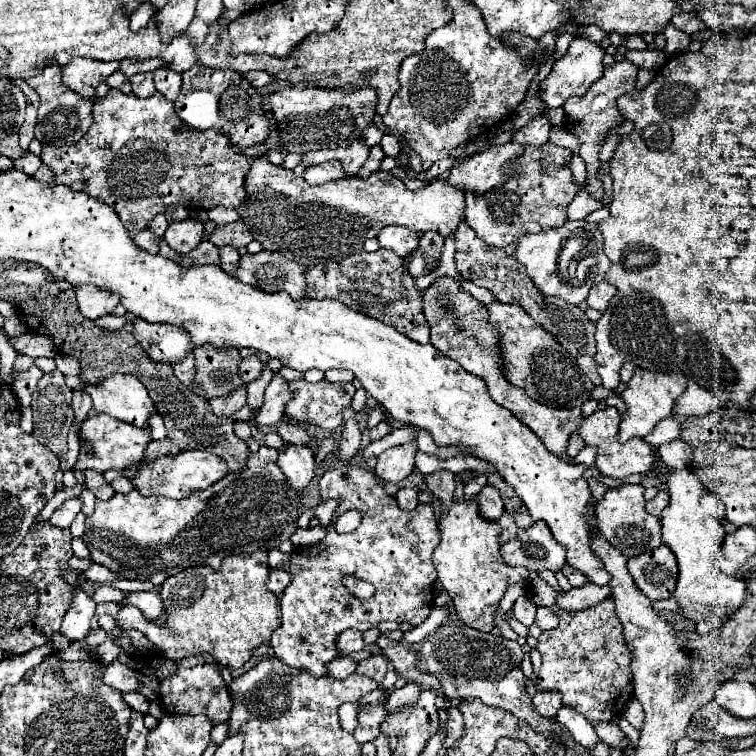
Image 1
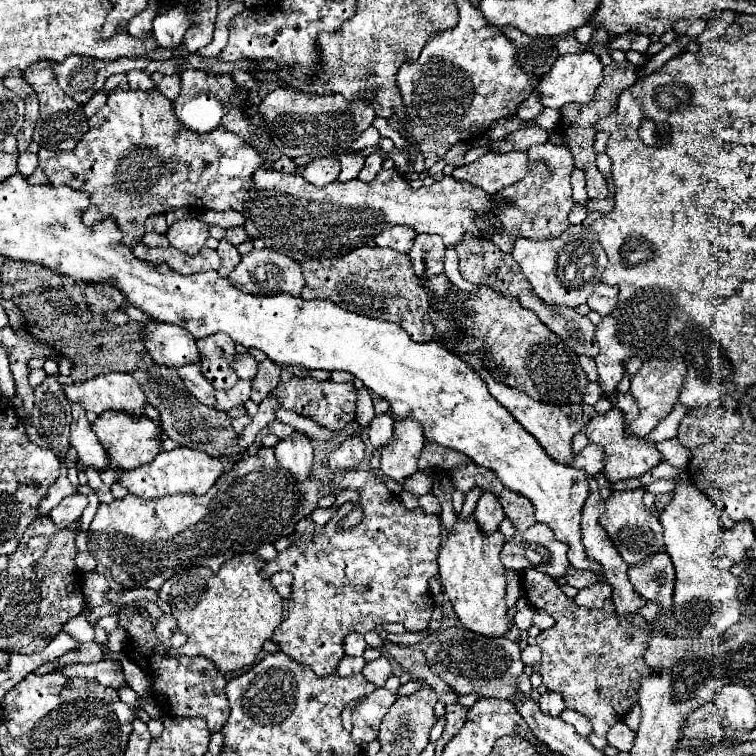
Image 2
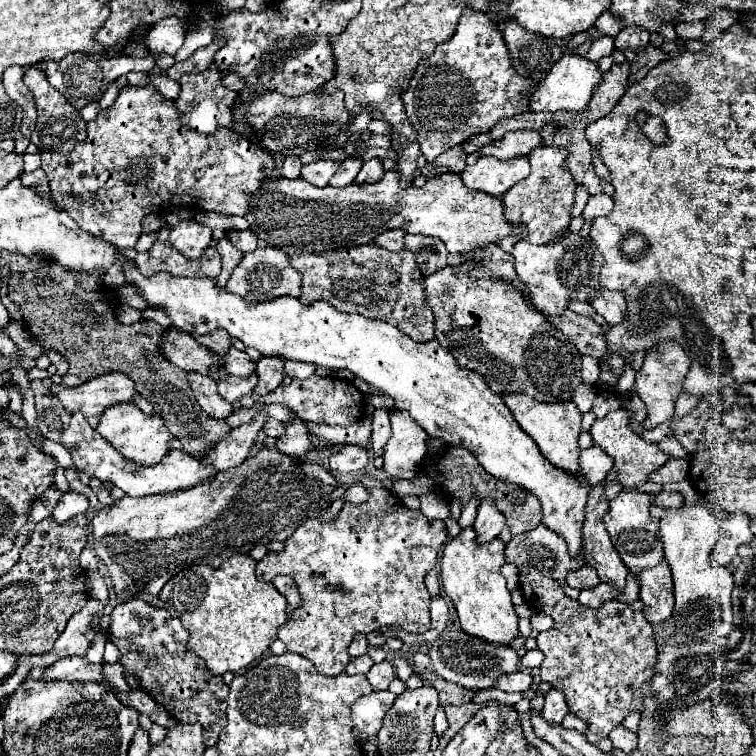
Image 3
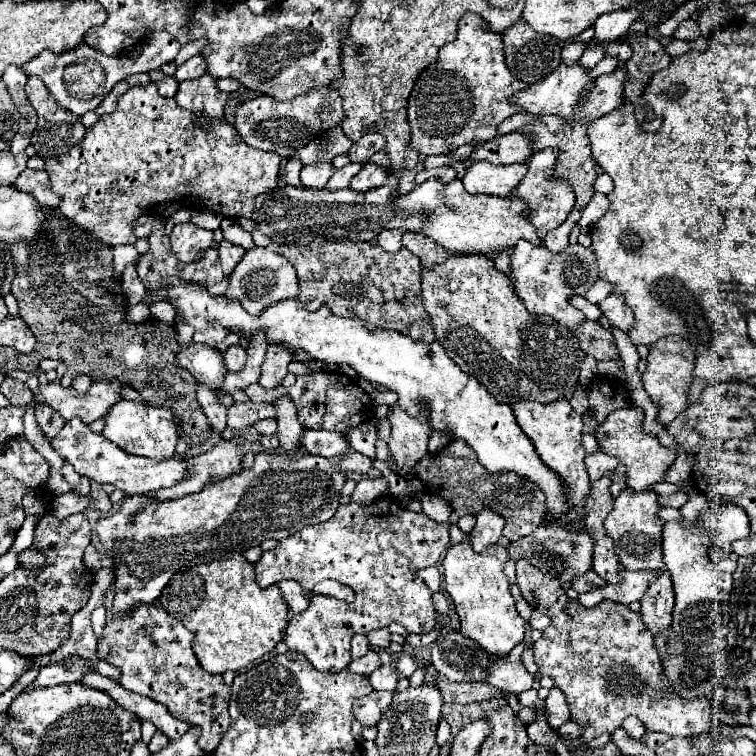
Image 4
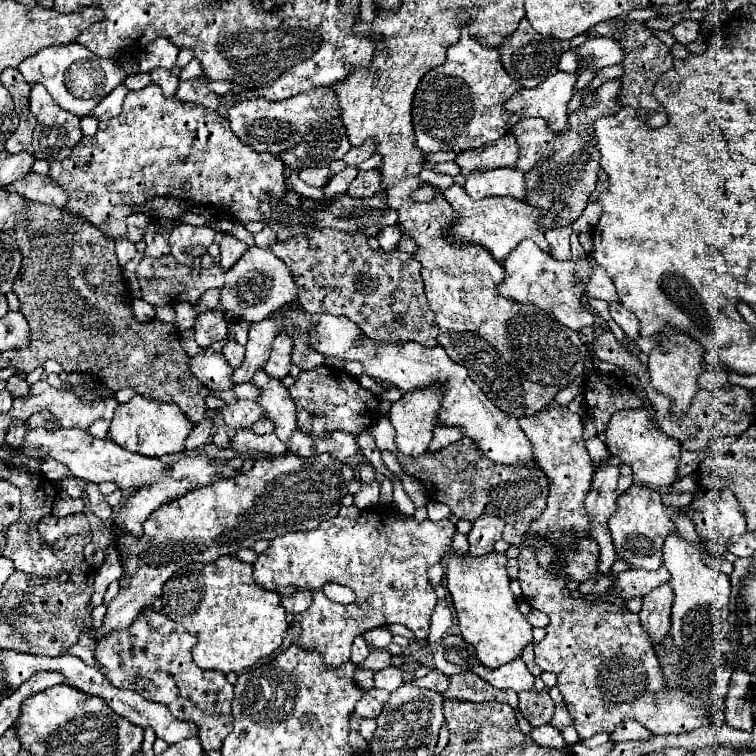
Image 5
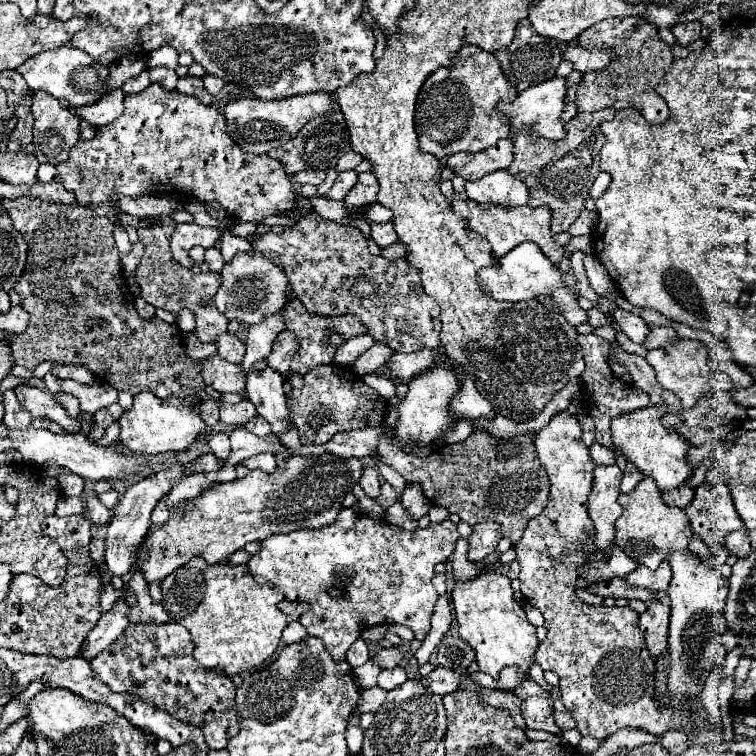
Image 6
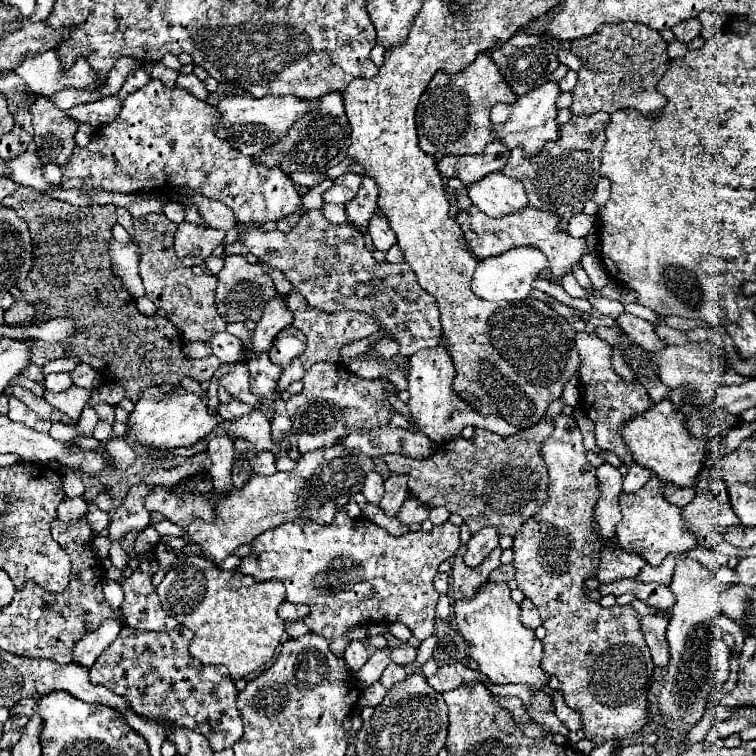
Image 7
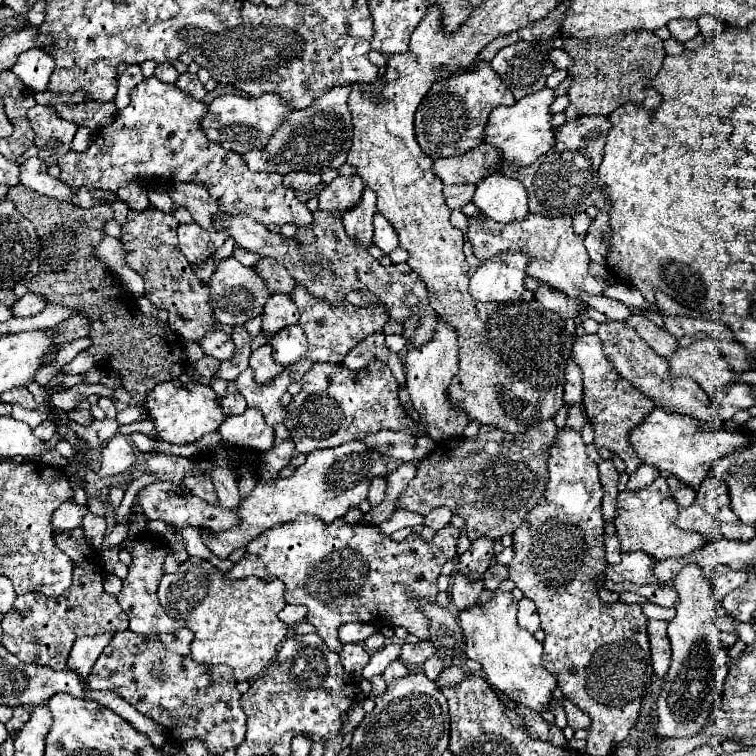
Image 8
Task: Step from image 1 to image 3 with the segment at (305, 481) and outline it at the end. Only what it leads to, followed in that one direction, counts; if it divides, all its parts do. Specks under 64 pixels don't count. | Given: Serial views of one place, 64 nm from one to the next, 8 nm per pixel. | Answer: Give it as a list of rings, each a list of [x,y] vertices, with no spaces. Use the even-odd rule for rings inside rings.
[[[292,412],[292,422],[286,424],[284,436],[278,438],[276,442],[278,450],[284,450],[288,456],[298,458],[300,462],[304,462],[304,456],[310,450],[310,440],[308,440],[308,428],[302,420],[296,418],[296,414]]]

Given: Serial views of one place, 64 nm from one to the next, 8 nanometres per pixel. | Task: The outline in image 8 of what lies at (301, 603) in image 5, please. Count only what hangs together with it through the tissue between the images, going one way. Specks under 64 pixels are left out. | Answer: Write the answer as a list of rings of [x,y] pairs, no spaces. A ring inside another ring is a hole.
[[[286,606],[278,616],[284,624],[296,626],[298,622],[302,622],[306,618],[306,608],[304,606]]]

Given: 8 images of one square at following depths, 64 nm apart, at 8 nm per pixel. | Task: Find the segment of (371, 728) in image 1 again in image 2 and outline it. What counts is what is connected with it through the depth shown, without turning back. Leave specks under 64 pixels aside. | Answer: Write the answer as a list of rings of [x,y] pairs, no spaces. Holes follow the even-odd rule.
[[[376,688],[370,696],[360,700],[352,708],[352,738],[358,746],[366,746],[368,742],[378,738],[380,722],[396,698],[398,696],[394,692],[386,688]]]

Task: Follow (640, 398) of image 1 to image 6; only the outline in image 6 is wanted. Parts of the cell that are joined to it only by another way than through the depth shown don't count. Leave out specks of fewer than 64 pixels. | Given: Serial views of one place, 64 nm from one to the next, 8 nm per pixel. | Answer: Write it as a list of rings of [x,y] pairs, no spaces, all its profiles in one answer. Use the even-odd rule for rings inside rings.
[[[674,340],[662,348],[648,350],[646,360],[654,368],[660,386],[664,386],[666,390],[672,390],[682,400],[684,408],[692,408],[696,404],[696,400],[700,400],[710,391],[708,380],[714,374],[714,370],[708,366],[708,354],[710,354],[710,350],[702,342]]]

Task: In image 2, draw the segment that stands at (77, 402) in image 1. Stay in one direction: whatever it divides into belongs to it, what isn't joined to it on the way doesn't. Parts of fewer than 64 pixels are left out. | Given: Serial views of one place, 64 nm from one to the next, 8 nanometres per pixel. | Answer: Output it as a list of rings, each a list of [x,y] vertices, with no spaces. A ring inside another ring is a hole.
[[[72,404],[72,426],[70,426],[70,446],[78,454],[78,464],[82,468],[92,468],[96,472],[114,470],[108,452],[104,452],[104,446],[100,444],[98,436],[90,430],[86,412],[80,404]]]

